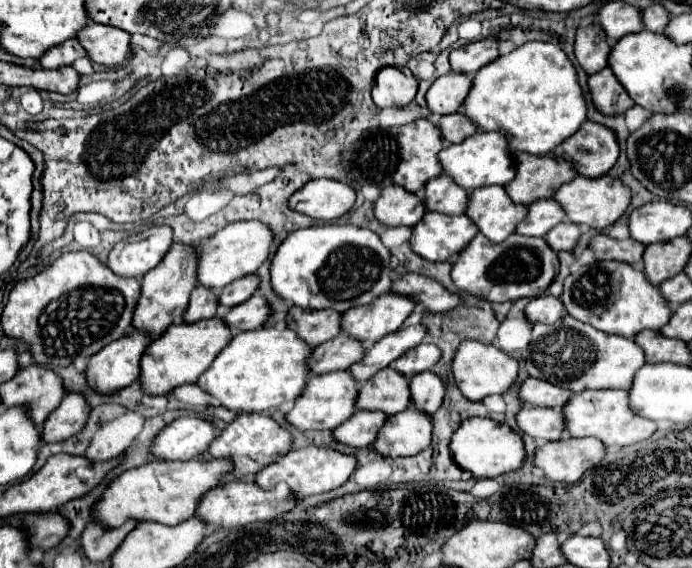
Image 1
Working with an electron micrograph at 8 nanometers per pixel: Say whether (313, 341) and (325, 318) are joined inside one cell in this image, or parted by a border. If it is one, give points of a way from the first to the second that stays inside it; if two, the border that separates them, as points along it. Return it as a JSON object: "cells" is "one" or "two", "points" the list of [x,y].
{"cells":"one","points":[[323,330]]}

